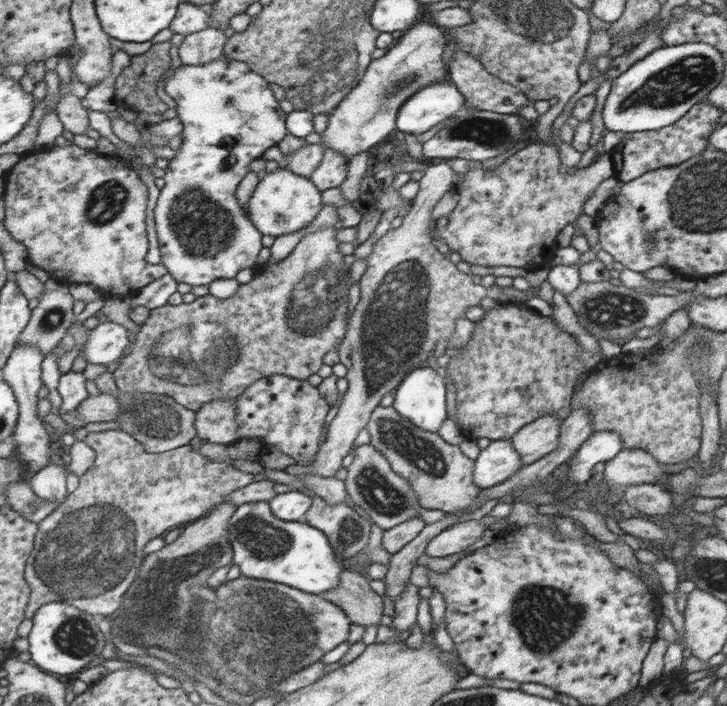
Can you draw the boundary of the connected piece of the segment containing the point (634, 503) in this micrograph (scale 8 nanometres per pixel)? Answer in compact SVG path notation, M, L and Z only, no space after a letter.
M657 484L626 485L624 500L631 508L642 514L655 516L655 514L671 515L671 493L663 486Z

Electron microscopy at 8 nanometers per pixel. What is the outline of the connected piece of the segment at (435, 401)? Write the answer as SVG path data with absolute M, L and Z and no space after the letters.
M419 367L395 388L392 407L413 426L437 432L447 418L443 378L430 367Z

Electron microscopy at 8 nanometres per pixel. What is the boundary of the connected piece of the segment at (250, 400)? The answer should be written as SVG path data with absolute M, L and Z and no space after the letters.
M276 374L268 376L267 378L258 380L257 382L254 382L253 385L251 385L244 393L242 393L237 398L237 424L239 424L239 439L240 440L259 440L262 441L266 446L266 452L269 447L271 448L277 448L282 453L288 455L289 457L293 458L295 461L301 463L305 462L306 460L313 460L313 458L316 458L318 453L321 450L322 445L324 444L325 439L327 436L327 430L329 428L329 420L332 417L332 414L334 412L334 407L329 406L327 404L327 400L321 396L321 392L319 392L319 388L315 386L311 386L308 381L305 379L297 379L295 377L284 375L284 374Z

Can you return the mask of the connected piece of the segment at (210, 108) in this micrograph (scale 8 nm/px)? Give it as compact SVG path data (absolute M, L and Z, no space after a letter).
M219 59L202 66L181 65L165 82L165 92L177 104L178 119L184 124L184 132L182 133L183 144L179 148L177 155L170 160L166 173L163 176L165 180L164 187L160 190L158 202L154 211L155 228L158 234L158 245L160 249L161 261L167 268L168 272L177 279L177 282L185 282L191 286L209 286L212 282L223 278L235 278L241 270L245 268L258 267L257 260L259 254L263 250L263 233L252 222L249 211L245 210L239 200L235 198L235 190L239 186L239 182L251 172L249 164L256 158L261 158L265 150L277 144L289 134L287 129L288 113L277 102L277 98L273 96L273 90L269 88L269 82L263 75L253 71L245 62L235 61L232 59Z

